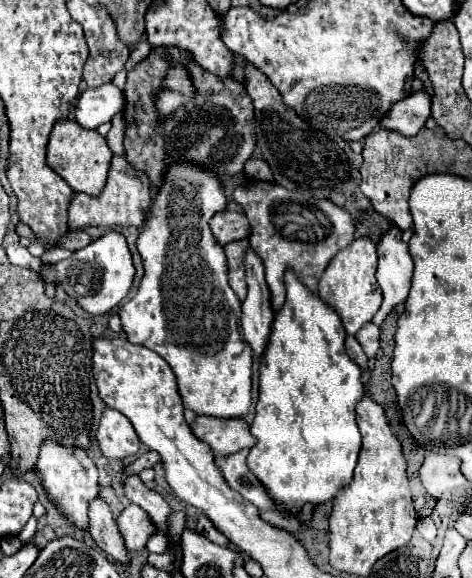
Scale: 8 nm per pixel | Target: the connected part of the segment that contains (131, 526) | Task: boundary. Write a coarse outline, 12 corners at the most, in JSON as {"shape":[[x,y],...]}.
{"shape":[[128,505],[116,519],[128,553],[156,531],[146,511]]}

